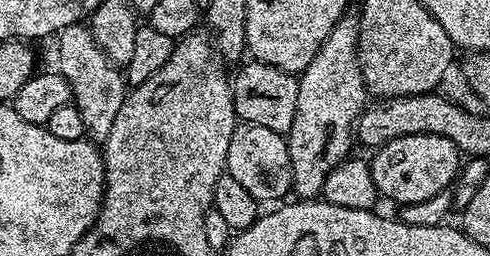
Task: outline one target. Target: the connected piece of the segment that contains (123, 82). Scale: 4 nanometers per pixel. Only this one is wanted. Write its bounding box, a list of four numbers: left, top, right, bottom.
[58,24,129,144]

